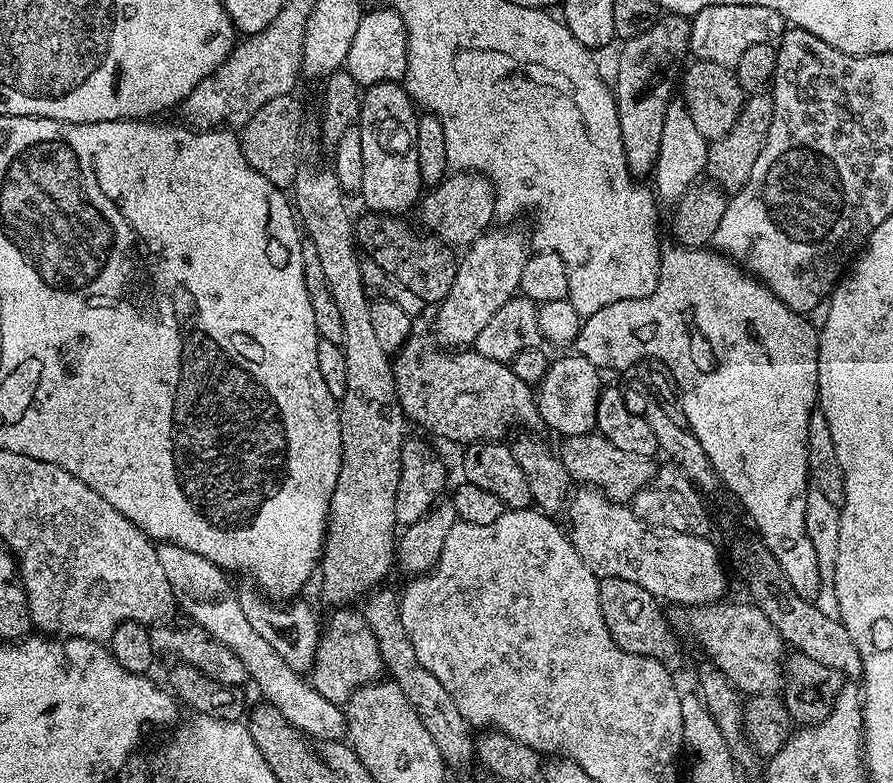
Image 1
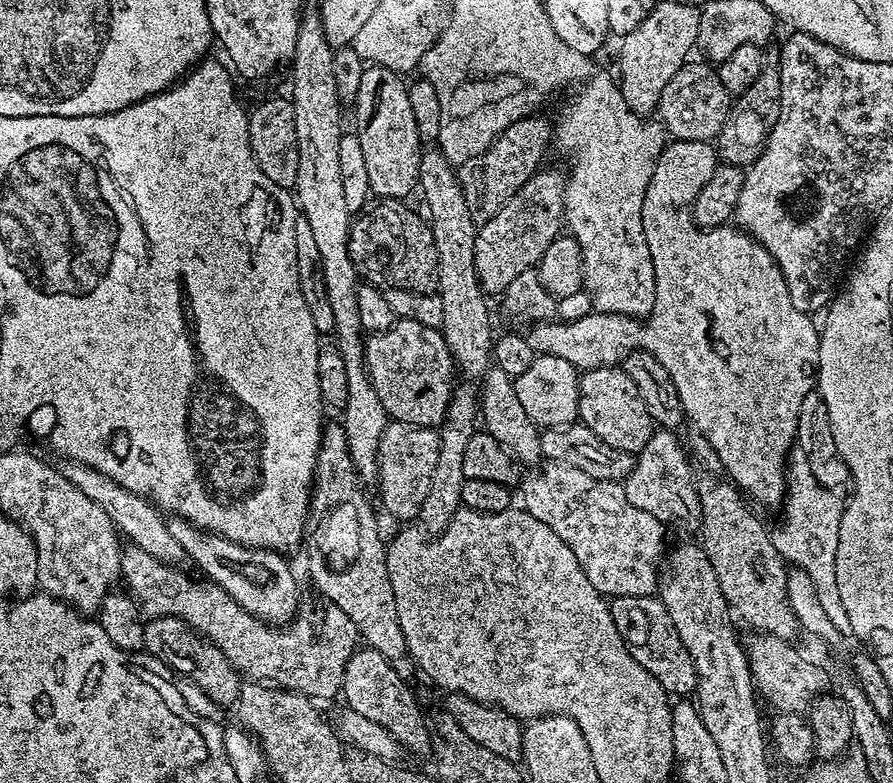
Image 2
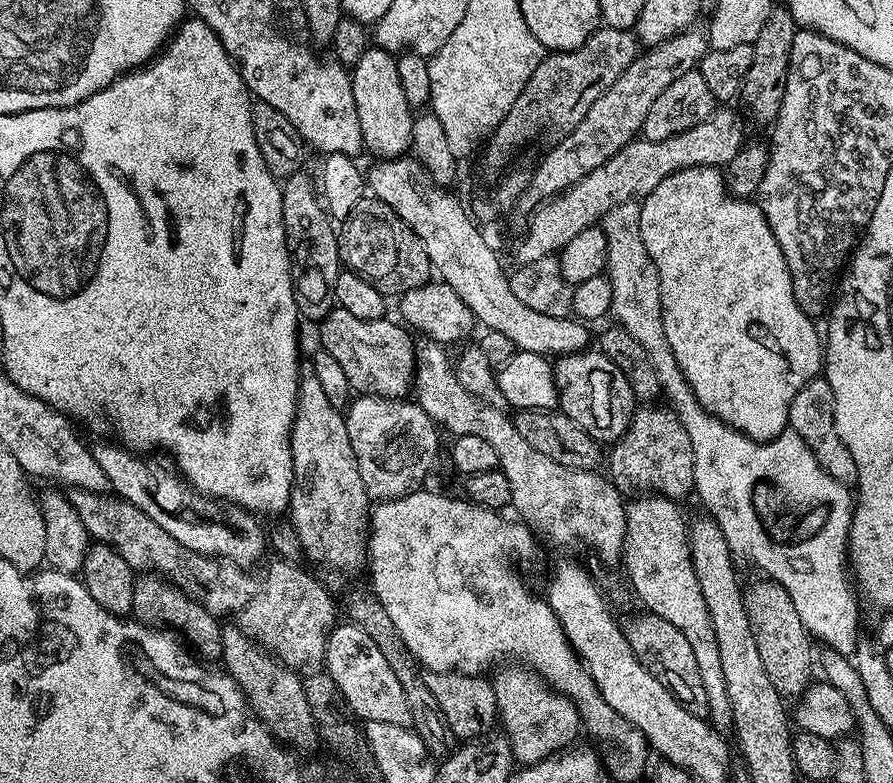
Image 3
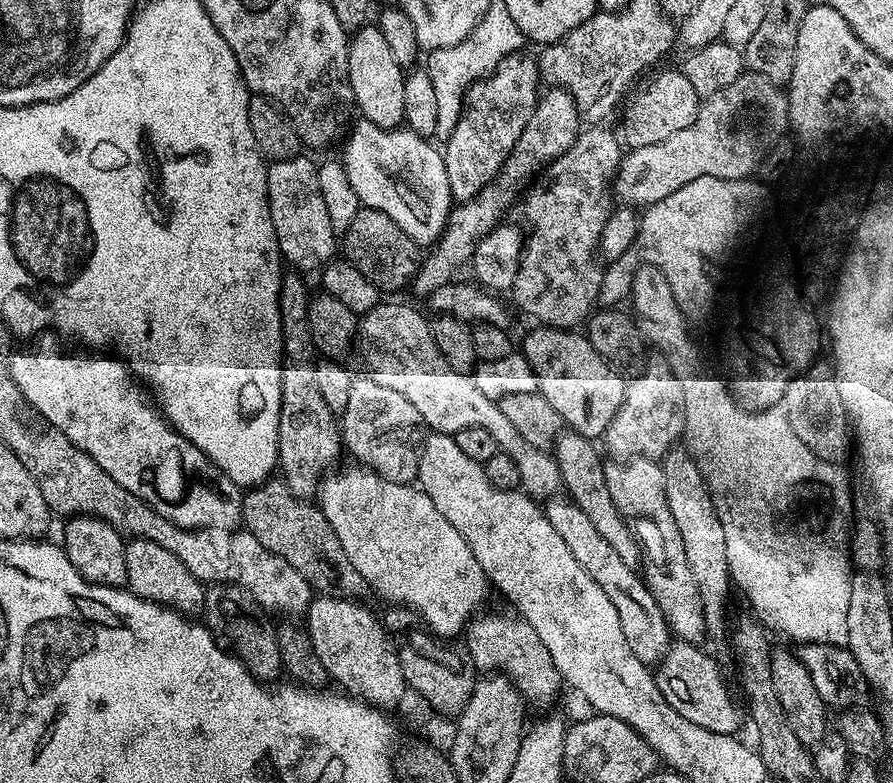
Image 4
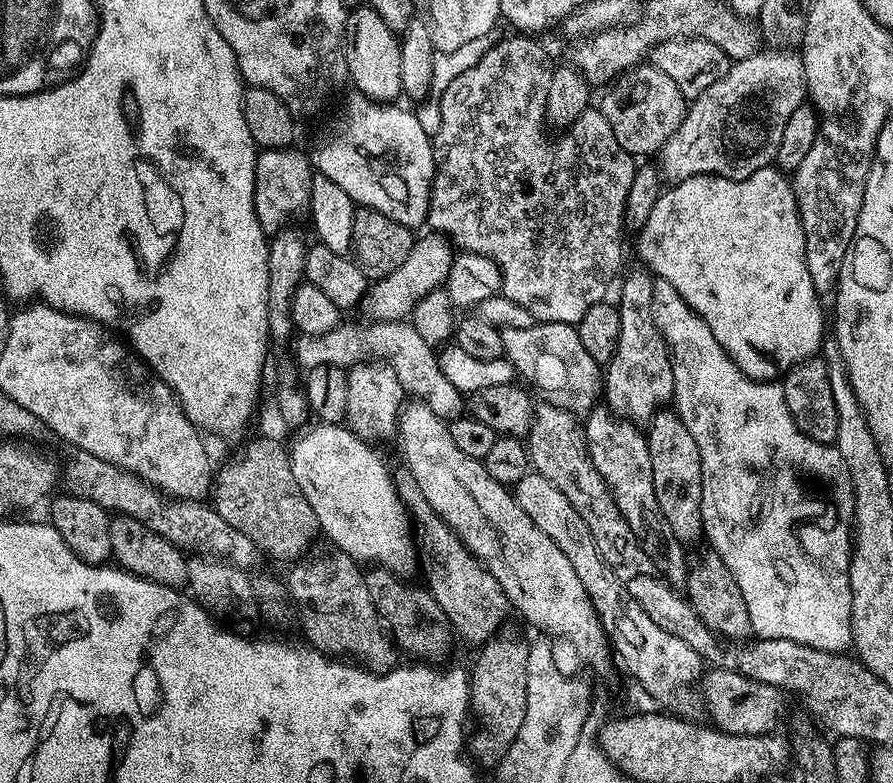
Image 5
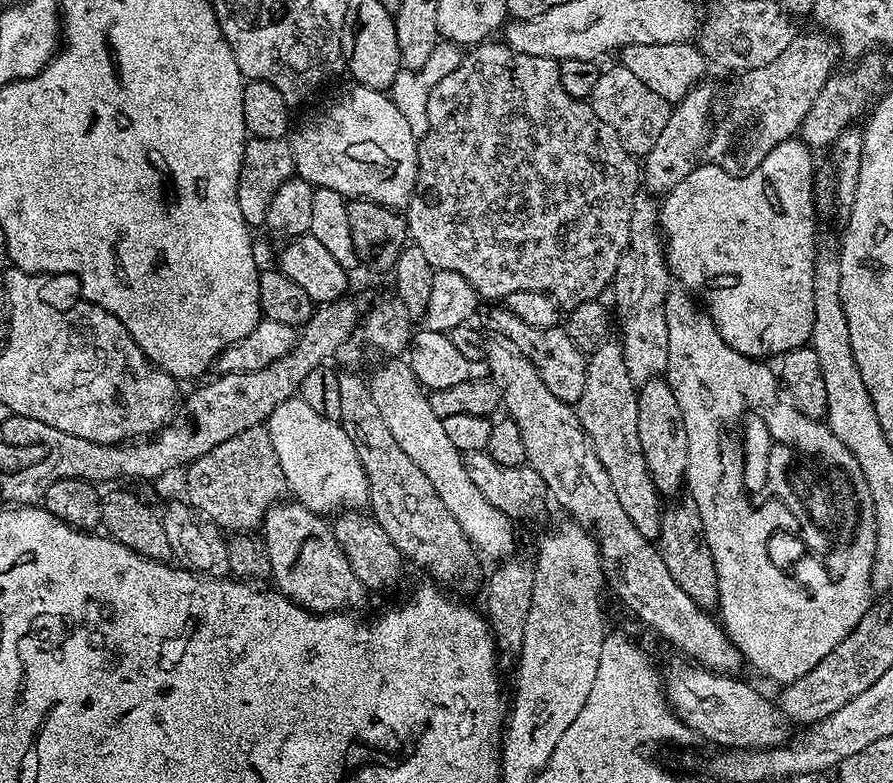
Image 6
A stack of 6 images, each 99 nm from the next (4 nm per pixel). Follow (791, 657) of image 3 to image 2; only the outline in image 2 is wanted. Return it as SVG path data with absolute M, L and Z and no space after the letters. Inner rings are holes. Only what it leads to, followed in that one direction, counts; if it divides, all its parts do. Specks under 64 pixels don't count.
M701 475L696 481L696 489L700 499L698 540L710 566L714 566L722 594L735 615L740 615L752 630L779 640L795 641L801 626L786 592L789 565L776 549L770 528L768 532L767 526L748 509L749 501L734 484L721 480L716 476Z

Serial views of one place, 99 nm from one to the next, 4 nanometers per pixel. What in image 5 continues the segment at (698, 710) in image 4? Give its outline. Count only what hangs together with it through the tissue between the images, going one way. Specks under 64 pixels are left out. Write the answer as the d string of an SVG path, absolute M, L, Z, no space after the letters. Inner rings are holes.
M713 667L703 673L698 684L702 697L702 708L708 711L713 725L726 734L743 736L766 736L777 731L780 719L784 716L785 689L775 688L757 680L746 678L740 672L731 672L728 668Z

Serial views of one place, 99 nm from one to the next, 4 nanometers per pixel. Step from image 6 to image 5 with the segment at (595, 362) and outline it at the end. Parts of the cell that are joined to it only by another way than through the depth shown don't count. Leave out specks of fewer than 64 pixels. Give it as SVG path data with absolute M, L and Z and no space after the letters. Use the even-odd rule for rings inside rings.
M597 406L587 413L583 421L584 437L588 443L588 453L594 462L594 470L602 474L618 510L630 522L630 526L639 529L640 516L657 515L654 498L654 474L650 474L650 450L648 438L640 432L635 423L616 415L607 406ZM588 420L588 421L587 421Z

